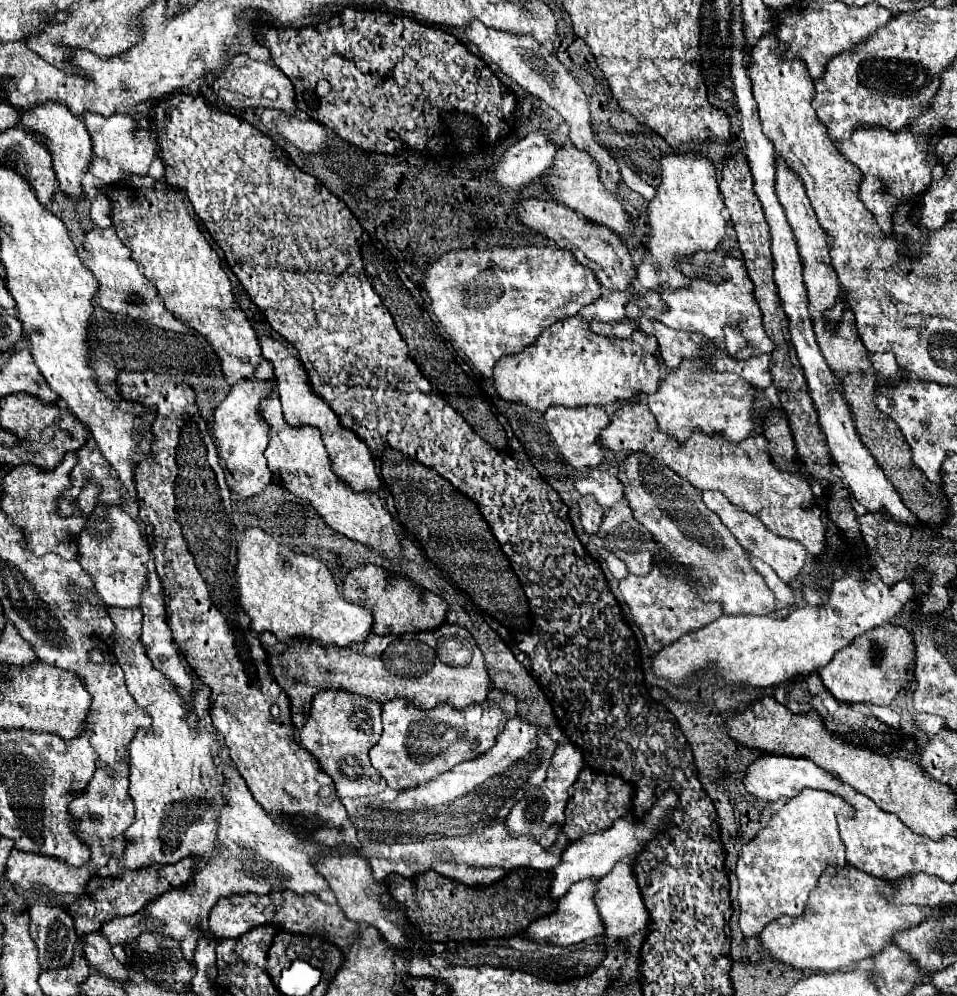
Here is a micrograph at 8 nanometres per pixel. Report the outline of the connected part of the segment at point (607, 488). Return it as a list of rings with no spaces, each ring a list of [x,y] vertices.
[[[582,470],[576,476],[578,490],[582,494],[592,494],[602,508],[610,508],[616,501],[624,498],[623,484],[610,472]]]

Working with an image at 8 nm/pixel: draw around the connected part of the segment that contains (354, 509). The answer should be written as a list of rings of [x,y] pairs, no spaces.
[[[272,392],[268,400],[262,402],[262,416],[270,426],[270,444],[264,456],[268,460],[272,480],[286,486],[296,496],[308,500],[336,532],[352,540],[358,540],[362,544],[368,544],[372,548],[378,548],[388,558],[400,558],[400,546],[396,530],[392,526],[392,516],[380,504],[378,494],[374,492],[358,494],[332,472],[320,430],[312,426],[302,426],[302,428],[290,426],[282,416],[278,392]]]

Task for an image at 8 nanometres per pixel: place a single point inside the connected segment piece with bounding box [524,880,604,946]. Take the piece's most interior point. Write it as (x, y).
(575, 919)

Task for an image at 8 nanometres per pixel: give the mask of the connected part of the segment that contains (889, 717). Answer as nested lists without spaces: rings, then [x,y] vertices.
[[[868,704],[872,708],[872,714],[882,720],[882,722],[890,722],[892,726],[900,726],[900,716],[890,708],[890,706],[874,706],[874,704]]]

